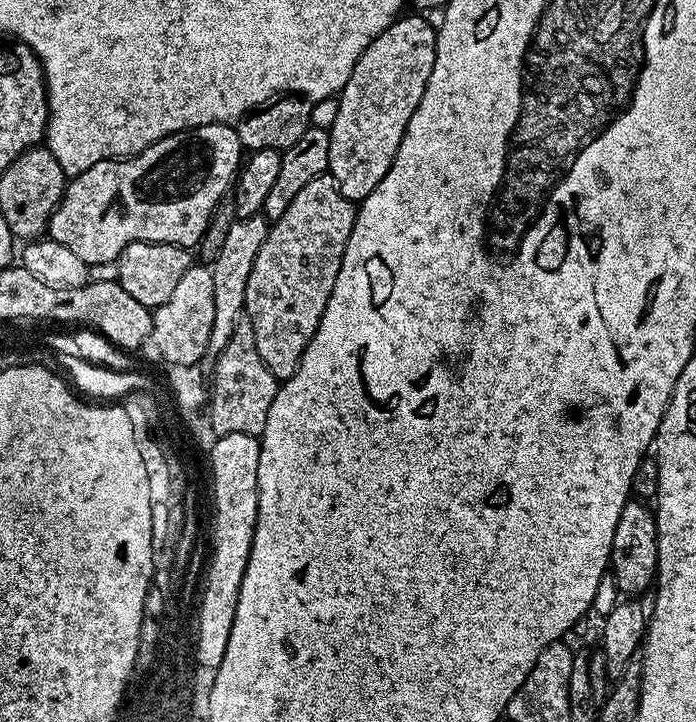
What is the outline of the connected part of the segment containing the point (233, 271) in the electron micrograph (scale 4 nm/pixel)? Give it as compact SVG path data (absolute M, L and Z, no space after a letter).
M260 214L245 220L237 218L230 226L230 231L226 233L226 242L218 258L211 261L214 278L214 326L210 329L209 357L216 357L224 349L226 342L230 342L230 334L234 334L234 322L238 322L238 314L244 311L246 282L250 278L250 270L254 266L258 250L262 242L266 242L269 227L269 221Z

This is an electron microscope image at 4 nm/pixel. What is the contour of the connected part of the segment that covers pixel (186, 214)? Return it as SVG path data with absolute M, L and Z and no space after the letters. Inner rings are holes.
M207 124L187 132L175 132L173 136L163 136L135 156L103 160L90 166L90 170L71 177L59 206L48 220L47 235L54 242L62 242L62 246L78 254L78 258L89 265L116 261L120 251L136 240L195 249L216 203L229 191L241 164L240 139L232 124Z

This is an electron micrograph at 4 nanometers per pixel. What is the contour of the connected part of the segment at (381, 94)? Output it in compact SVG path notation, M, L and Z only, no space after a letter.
M401 15L366 46L350 74L350 82L338 93L338 118L334 118L334 126L328 129L328 172L348 200L366 199L374 186L386 178L406 134L406 126L414 110L418 110L418 102L422 102L426 82L430 82L436 57L436 33L430 21Z

